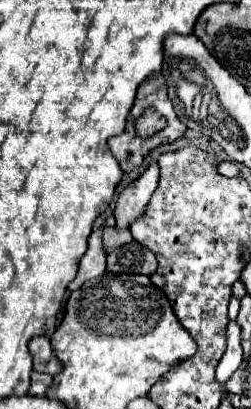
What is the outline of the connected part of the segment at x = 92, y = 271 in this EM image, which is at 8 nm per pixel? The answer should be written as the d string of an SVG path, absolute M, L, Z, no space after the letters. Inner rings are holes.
M100 229L100 231L92 231L92 235L88 239L88 251L84 253L80 267L78 267L78 275L68 285L68 289L76 291L82 287L84 281L100 277L104 273L106 273L106 251L102 245L102 229Z

